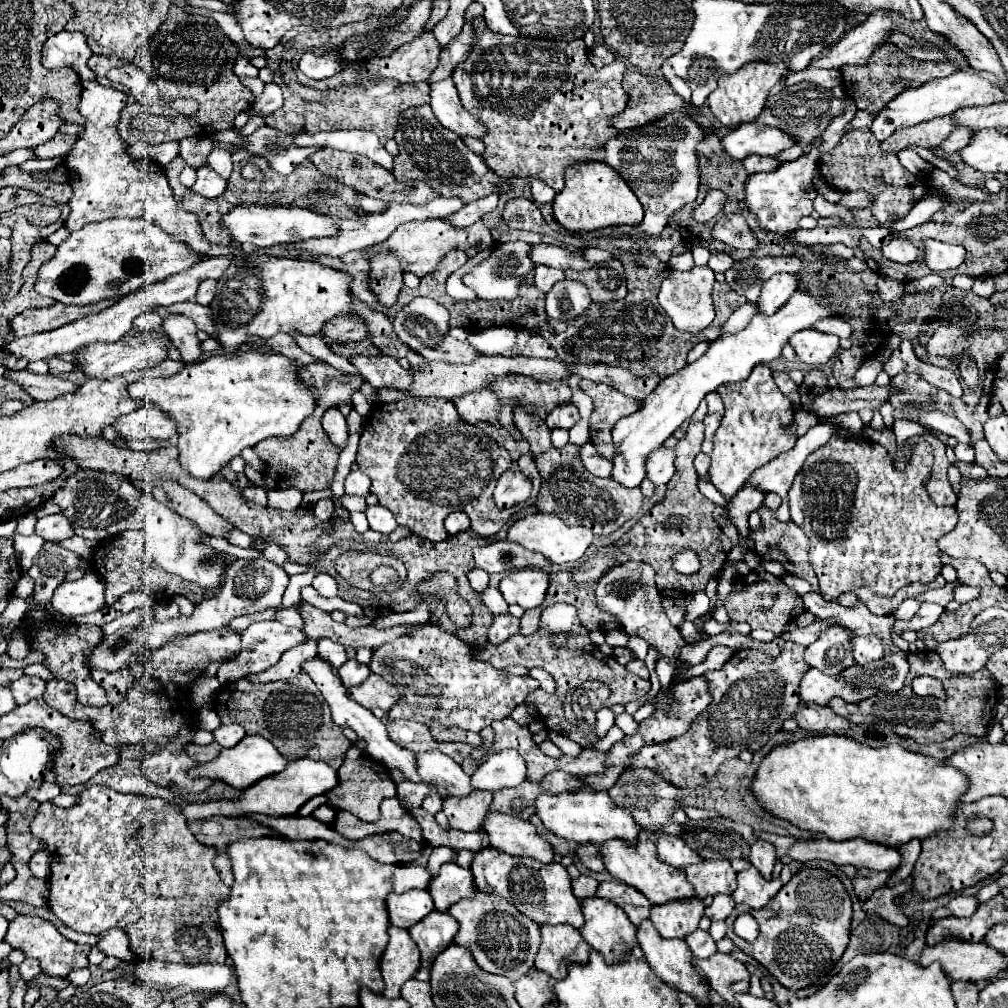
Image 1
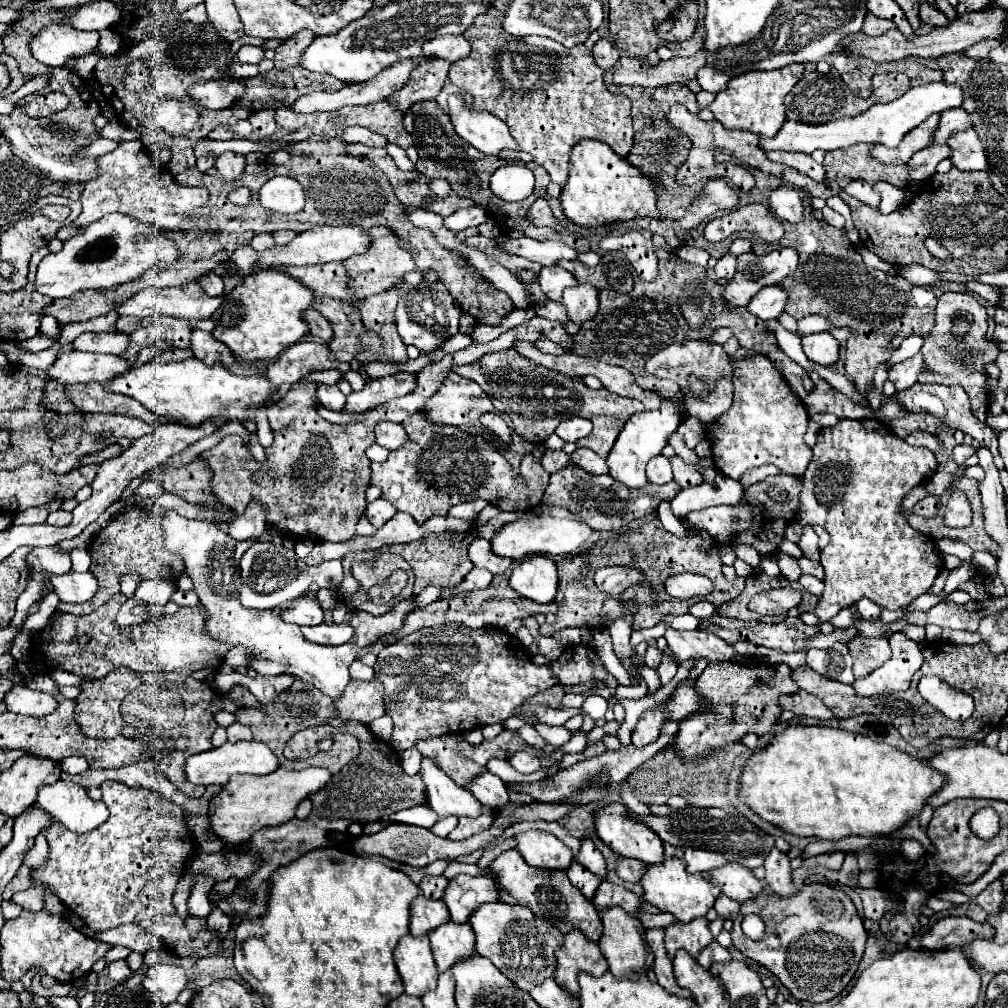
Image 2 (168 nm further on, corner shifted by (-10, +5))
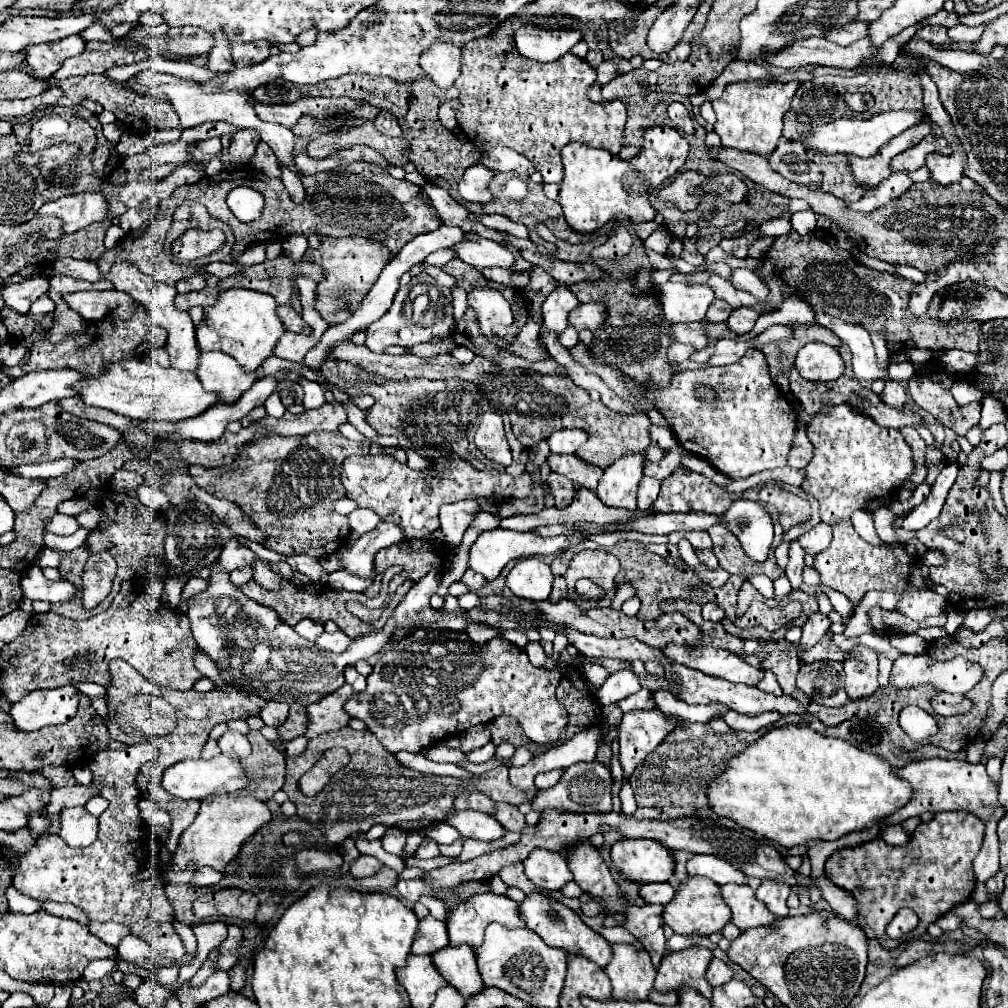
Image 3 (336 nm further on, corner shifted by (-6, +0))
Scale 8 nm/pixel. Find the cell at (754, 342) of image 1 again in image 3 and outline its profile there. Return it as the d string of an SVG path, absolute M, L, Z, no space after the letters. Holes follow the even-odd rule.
M630 450L616 458L602 474L596 496L606 504L606 506L616 506L616 508L636 508L636 490L638 482L642 478L646 454L644 450Z

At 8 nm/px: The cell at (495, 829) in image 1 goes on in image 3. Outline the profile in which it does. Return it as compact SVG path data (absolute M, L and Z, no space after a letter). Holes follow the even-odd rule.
M534 848L528 858L522 862L528 880L534 886L556 892L566 882L572 880L572 872L568 870L568 862L560 852L552 852L546 848Z

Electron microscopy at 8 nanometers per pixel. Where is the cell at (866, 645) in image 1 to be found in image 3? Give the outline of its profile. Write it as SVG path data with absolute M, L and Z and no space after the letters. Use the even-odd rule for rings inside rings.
M868 646L848 650L844 664L846 692L850 700L860 700L878 690L878 654Z

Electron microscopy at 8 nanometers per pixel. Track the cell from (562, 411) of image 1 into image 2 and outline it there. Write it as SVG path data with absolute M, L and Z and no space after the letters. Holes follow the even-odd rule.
M566 417L558 427L556 427L556 435L562 439L562 441L572 441L576 443L578 439L590 435L592 431L592 425L588 419L582 419L582 417Z

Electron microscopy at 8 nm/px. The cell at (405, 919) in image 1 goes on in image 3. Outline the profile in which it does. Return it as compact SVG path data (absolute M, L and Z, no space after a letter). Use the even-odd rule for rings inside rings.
M432 914L420 920L418 934L412 944L414 954L432 954L440 948L448 946L448 932L446 932L446 922L436 920Z

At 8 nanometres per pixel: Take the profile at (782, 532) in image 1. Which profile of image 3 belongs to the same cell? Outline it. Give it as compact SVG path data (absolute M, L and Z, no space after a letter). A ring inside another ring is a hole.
M820 522L818 526L814 526L812 530L808 530L806 534L802 534L798 538L798 542L802 544L802 548L808 554L818 554L818 552L826 550L830 546L830 540L832 540L832 530L824 522Z

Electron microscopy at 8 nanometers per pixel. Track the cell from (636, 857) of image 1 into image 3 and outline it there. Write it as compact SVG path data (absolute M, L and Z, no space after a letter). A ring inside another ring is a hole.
M688 876L686 882L676 886L676 896L664 904L664 912L662 912L664 922L676 932L676 934L712 934L724 928L724 924L730 920L730 908L724 904L722 896L720 896L720 888L710 882L708 878L694 878Z

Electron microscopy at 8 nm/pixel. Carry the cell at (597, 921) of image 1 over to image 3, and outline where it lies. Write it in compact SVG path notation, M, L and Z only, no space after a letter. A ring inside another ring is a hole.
M612 944L612 960L604 968L612 982L614 998L644 1000L654 984L656 968L648 952L636 950L632 944Z

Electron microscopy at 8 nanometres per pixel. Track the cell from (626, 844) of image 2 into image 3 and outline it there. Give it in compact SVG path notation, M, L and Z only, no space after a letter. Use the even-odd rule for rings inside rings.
M622 838L610 852L616 870L638 884L668 882L674 872L674 858L660 842Z

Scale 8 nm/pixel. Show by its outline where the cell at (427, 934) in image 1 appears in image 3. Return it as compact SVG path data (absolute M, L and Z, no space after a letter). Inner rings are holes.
M446 946L446 950L436 950L432 962L438 972L452 984L462 996L476 994L482 990L482 978L476 968L476 956L470 946Z

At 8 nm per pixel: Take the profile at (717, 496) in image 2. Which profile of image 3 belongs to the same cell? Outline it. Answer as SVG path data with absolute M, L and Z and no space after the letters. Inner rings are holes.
M580 488L578 498L566 508L566 510L556 510L556 508L544 508L538 514L528 514L528 516L510 516L500 520L500 528L510 528L510 530L532 530L534 526L546 526L546 524L560 524L560 522L598 522L598 524L620 524L620 522L630 522L634 518L642 516L654 516L656 510L650 510L650 514L638 514L636 510L614 510L606 504L602 504L592 490Z

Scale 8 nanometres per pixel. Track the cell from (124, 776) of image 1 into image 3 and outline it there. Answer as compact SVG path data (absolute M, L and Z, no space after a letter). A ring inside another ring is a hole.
M50 766L50 768L44 768L42 774L52 782L54 788L76 786L76 780L74 780L70 768L66 768L66 766Z

